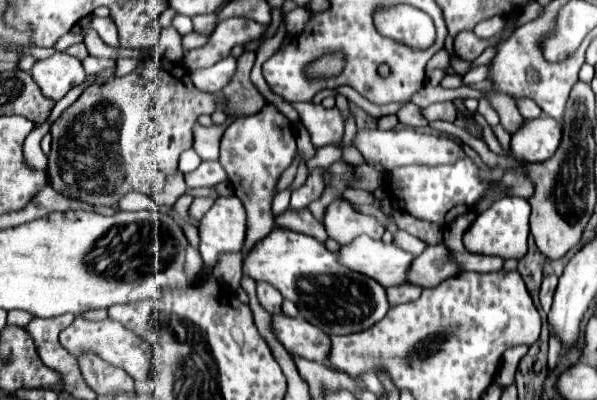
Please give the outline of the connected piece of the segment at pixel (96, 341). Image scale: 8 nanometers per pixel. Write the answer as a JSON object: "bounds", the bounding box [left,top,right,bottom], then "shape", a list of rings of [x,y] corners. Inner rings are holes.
{"bounds":[59,316,151,382],"shape":[[[77,316],[61,332],[59,342],[75,358],[79,358],[83,354],[97,354],[105,362],[123,368],[129,376],[133,376],[133,380],[137,380],[137,382],[149,382],[149,372],[151,372],[151,346],[145,340],[133,336],[133,332],[125,332],[125,328],[121,328],[121,324],[117,324],[115,320],[109,320],[107,318],[107,320],[101,320],[101,322],[89,322],[83,316]]]}

